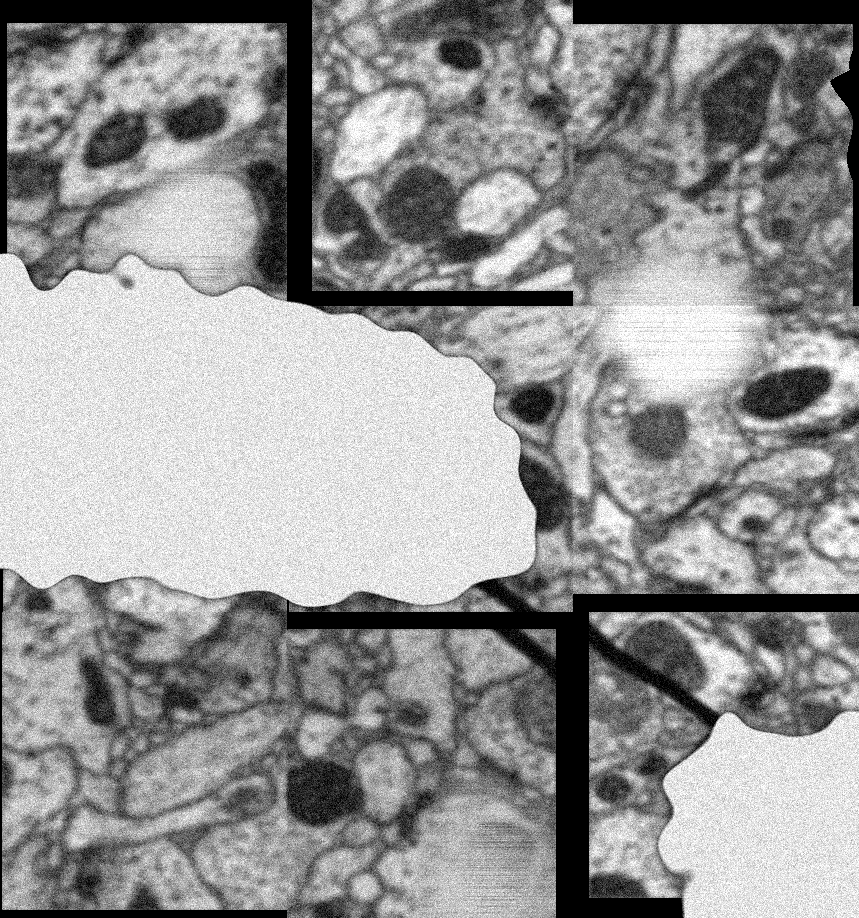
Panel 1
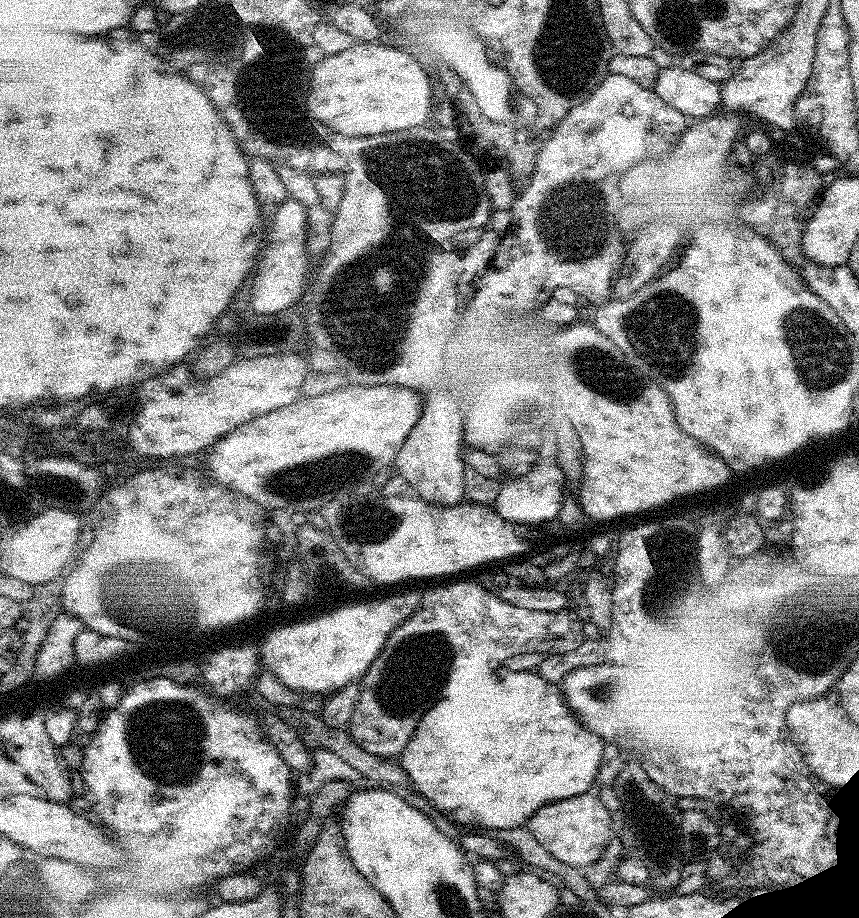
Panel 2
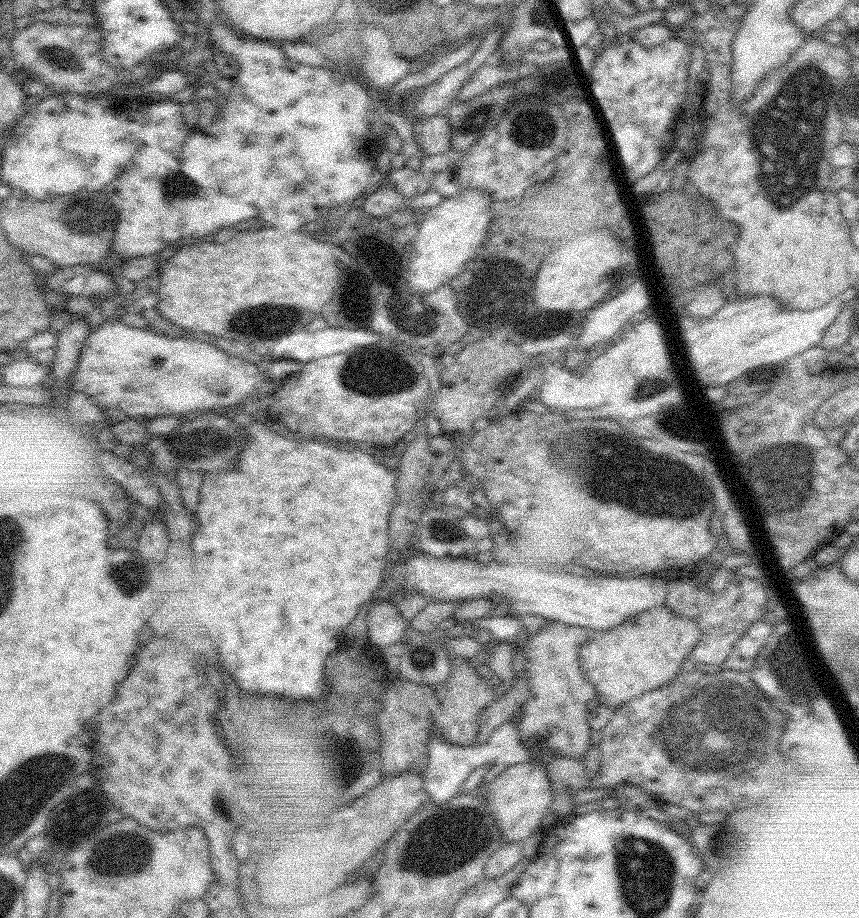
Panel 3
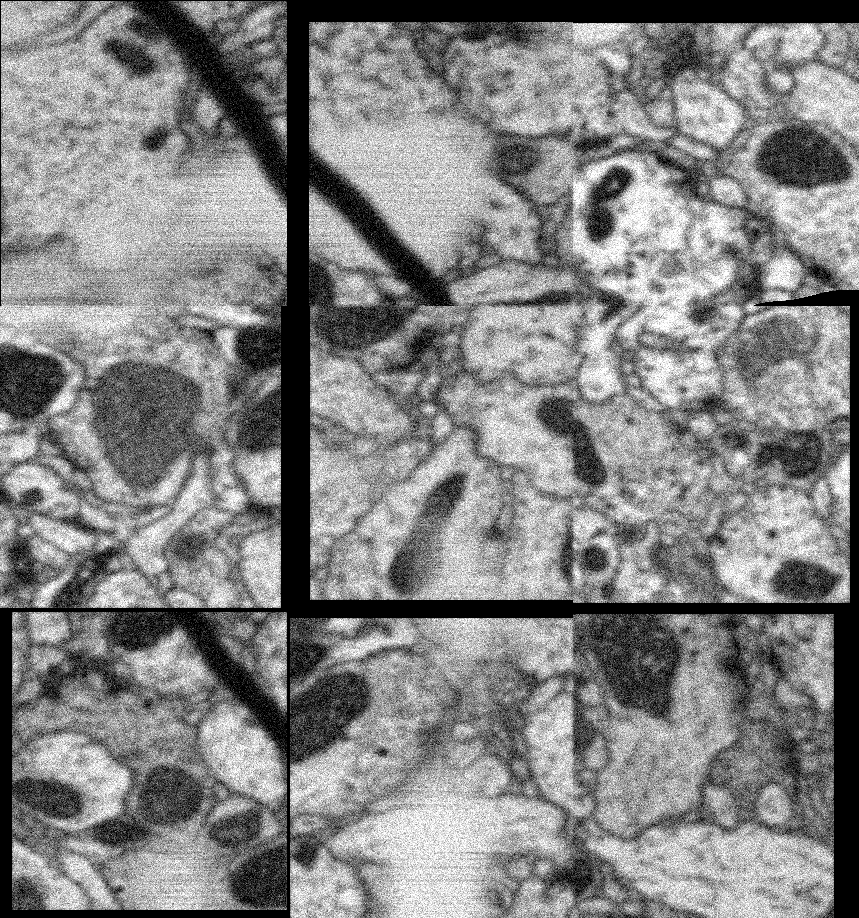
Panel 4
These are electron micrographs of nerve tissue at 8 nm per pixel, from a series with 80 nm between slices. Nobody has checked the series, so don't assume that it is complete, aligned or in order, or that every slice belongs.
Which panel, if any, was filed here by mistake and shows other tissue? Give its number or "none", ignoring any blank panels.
2

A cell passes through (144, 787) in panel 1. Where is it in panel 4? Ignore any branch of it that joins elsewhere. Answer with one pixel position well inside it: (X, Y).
(336, 388)

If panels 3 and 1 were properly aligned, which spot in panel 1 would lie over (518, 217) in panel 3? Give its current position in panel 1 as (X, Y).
(443, 134)

